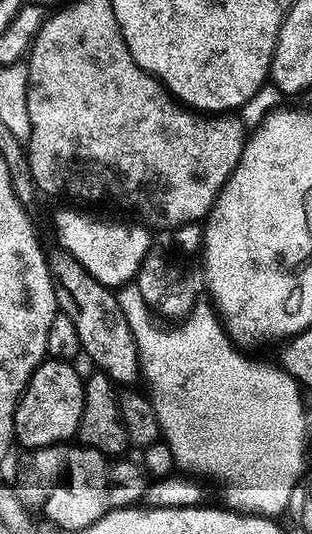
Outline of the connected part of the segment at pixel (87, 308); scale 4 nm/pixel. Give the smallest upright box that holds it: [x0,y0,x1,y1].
[47,249,140,385]

